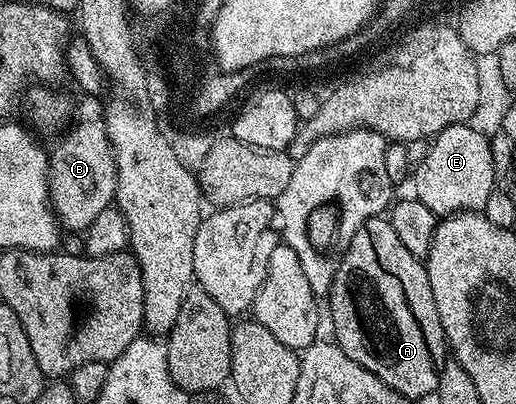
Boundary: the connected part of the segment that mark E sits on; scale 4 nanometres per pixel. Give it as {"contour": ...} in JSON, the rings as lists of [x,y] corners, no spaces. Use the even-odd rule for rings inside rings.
{"contour":[[[468,122],[451,124],[440,129],[440,133],[427,145],[427,152],[422,160],[415,165],[414,176],[415,172],[415,199],[420,200],[422,206],[428,207],[438,218],[455,216],[458,212],[483,213],[486,198],[490,198],[490,194],[498,186],[496,183],[496,167],[492,157],[492,141],[477,130],[472,129]]]}

